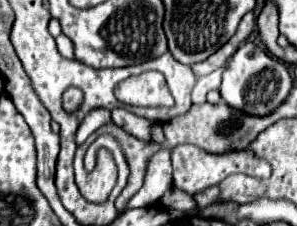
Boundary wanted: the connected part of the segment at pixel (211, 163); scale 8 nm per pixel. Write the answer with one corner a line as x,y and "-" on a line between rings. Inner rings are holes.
249,150
225,152
225,154
197,154
191,160
173,160
173,186
191,194
197,194
199,190
205,190
213,184
219,184
229,174
247,174
265,180
271,174
271,166
261,158
255,158

